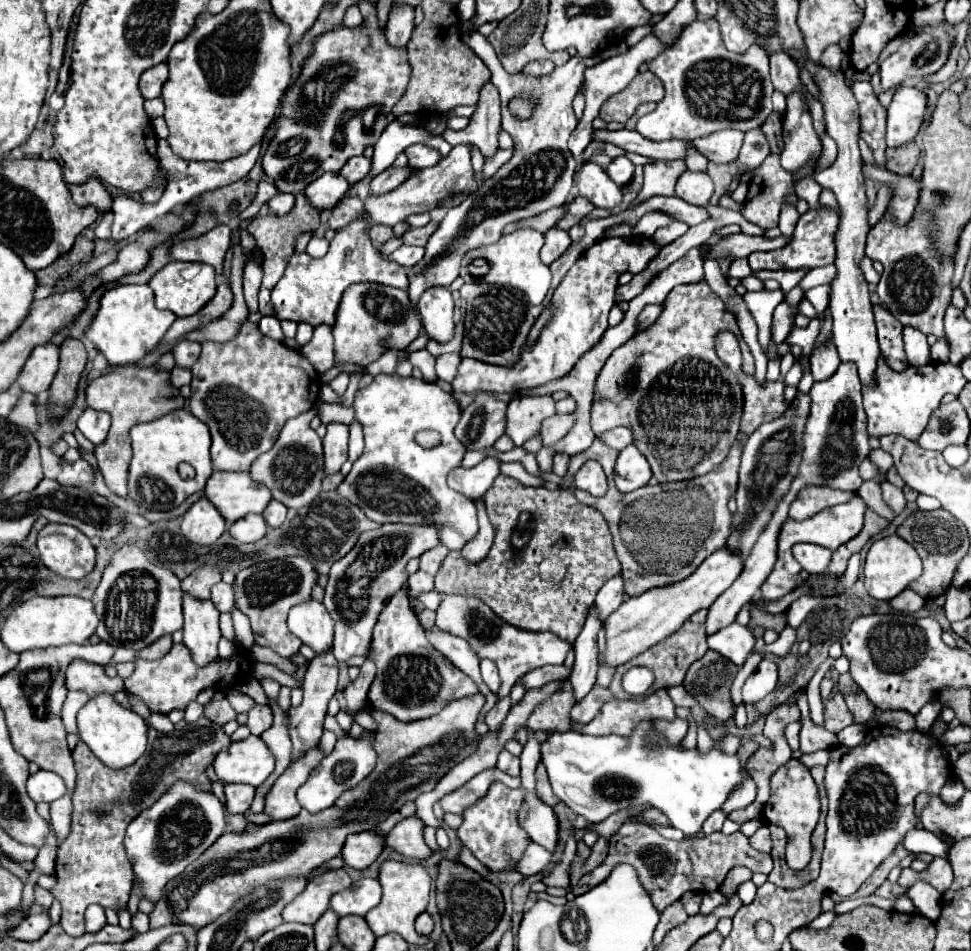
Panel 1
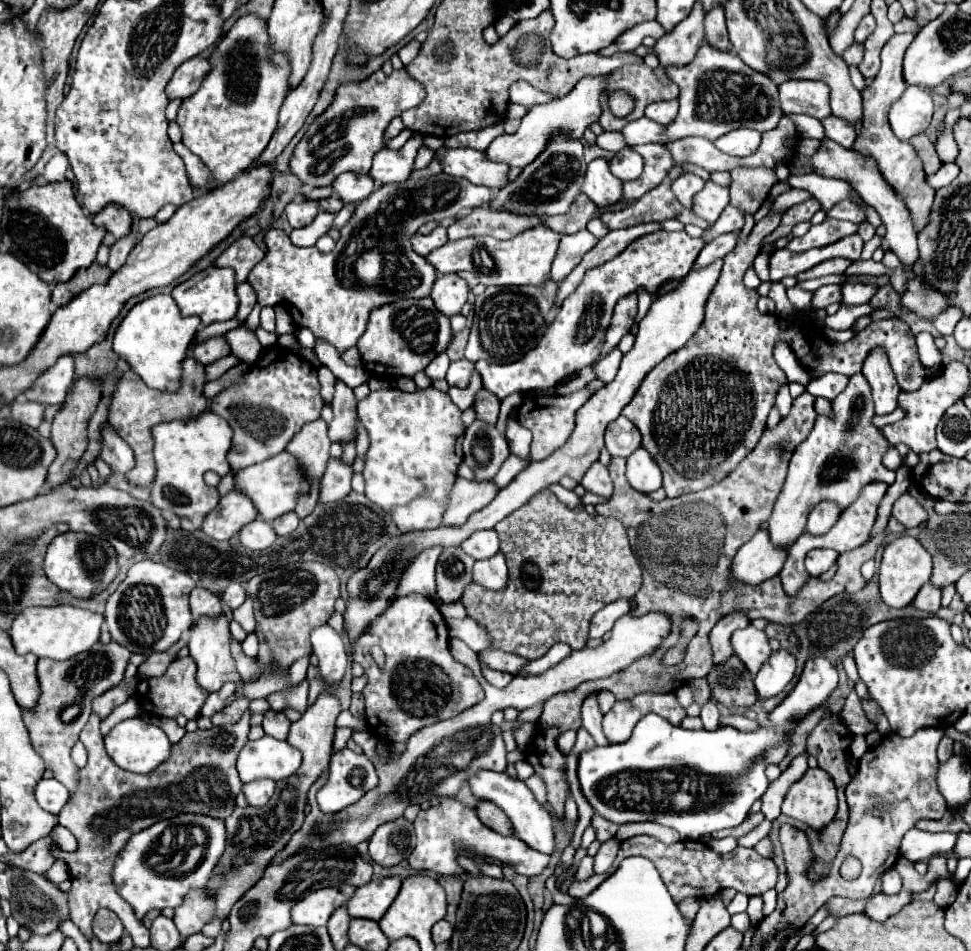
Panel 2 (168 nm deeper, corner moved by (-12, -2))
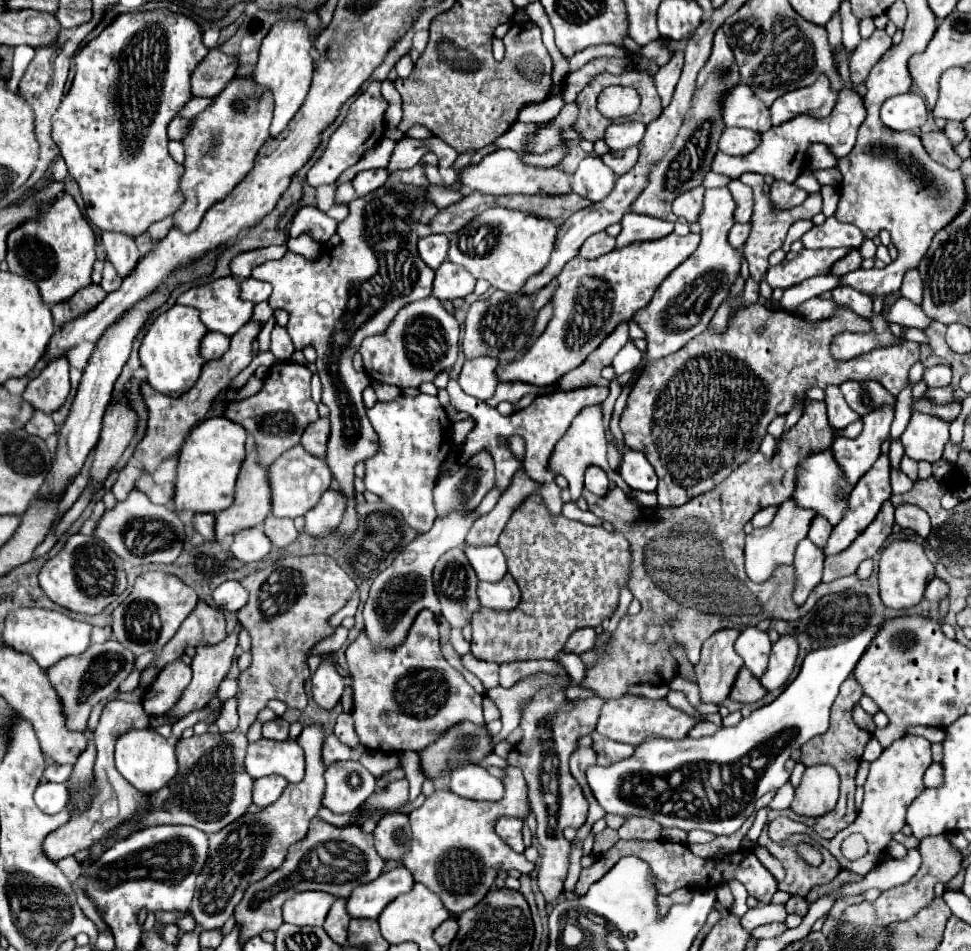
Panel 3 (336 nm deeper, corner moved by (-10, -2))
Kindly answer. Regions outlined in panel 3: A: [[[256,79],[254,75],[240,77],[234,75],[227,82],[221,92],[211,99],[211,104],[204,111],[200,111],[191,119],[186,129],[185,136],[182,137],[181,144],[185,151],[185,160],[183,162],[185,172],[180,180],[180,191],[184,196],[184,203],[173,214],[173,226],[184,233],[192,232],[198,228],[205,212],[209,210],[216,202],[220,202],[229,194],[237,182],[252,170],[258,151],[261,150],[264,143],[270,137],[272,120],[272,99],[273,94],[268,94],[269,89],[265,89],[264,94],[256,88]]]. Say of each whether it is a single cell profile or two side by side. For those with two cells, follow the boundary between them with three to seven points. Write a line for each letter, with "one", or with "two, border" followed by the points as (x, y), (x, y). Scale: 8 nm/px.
A: one

